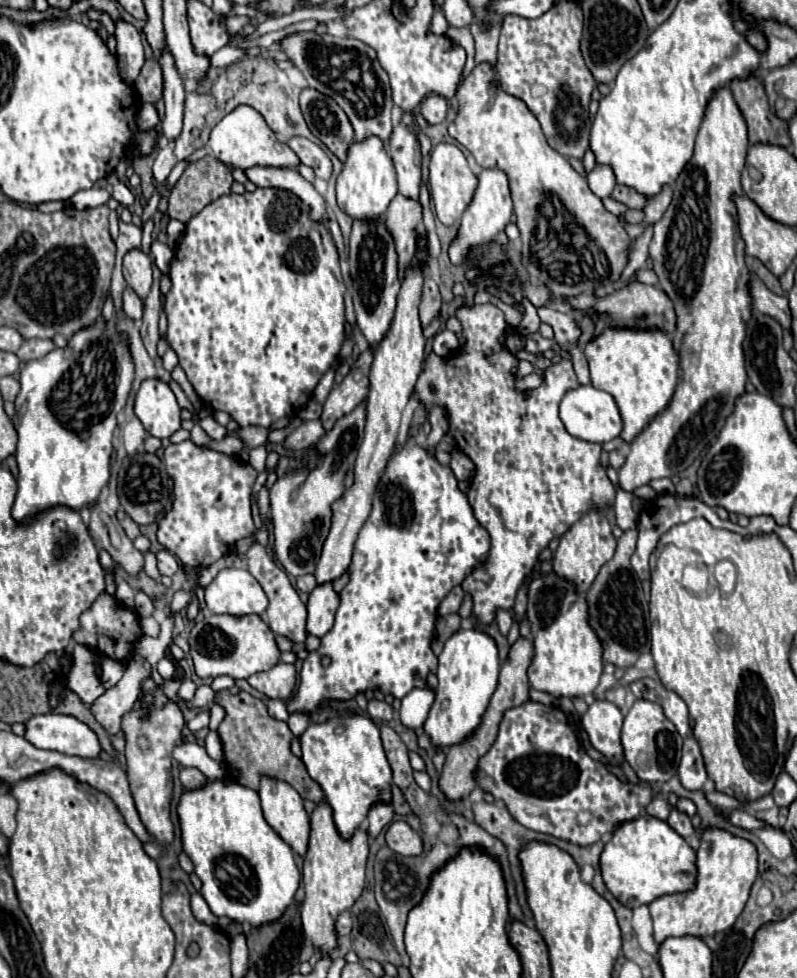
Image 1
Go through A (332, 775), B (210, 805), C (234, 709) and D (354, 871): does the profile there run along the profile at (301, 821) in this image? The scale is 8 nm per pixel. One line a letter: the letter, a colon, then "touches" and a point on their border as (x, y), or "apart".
A: apart
B: touches (271, 826)
C: touches (280, 780)
D: touches (309, 835)

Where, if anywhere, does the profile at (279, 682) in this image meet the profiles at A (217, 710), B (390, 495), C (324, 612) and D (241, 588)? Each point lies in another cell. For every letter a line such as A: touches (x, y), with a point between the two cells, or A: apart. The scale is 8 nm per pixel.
A: apart
B: touches (297, 680)
C: apart
D: apart

